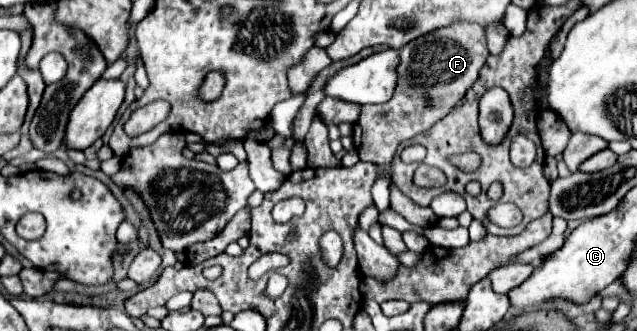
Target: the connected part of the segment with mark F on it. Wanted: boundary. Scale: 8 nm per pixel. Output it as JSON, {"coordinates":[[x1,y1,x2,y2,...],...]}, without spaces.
{"coordinates":[[456,22,454,26,448,26,446,30,438,30,434,34,426,34,422,38,416,38,410,42,406,48,400,50,400,78,398,78,398,88,394,92,394,98,386,104,372,104,372,106,362,106,362,114,356,122,356,136,354,144,360,154,360,160,368,160,378,166,378,180,371,189,374,205,379,211,389,207,390,201,390,166,396,154,396,148,400,142,414,138,416,134,422,134,430,130,438,120,442,120,450,110,464,98,466,90,472,88,472,84,478,80,478,72,484,66,488,58,486,50,486,40,482,38,484,30,478,24,466,24,466,22]]}

